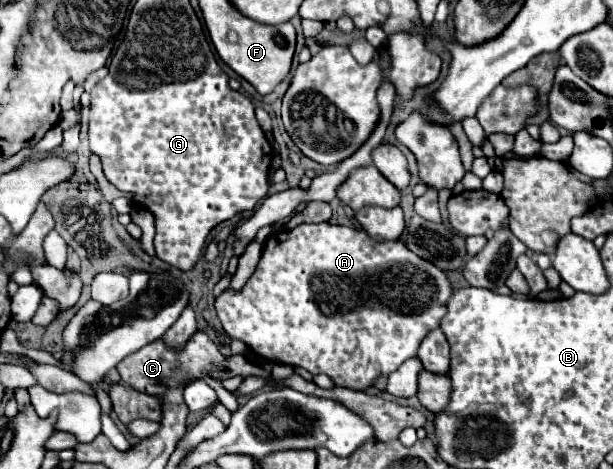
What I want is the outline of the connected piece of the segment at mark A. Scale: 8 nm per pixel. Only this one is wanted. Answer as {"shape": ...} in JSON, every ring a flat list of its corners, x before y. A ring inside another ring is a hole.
{"shape":[[303,223,295,227,293,231,279,231,273,233,265,245,263,253,259,259,257,269,253,275,247,279,243,289,235,291,233,287,227,287,217,299,215,299,215,309,217,317,225,329,225,333,231,339,243,341,249,349,253,349,261,359,273,361,273,363,287,363,293,367,303,367,313,375,325,373,329,375,335,385,347,387,347,389,357,389,363,391,367,389,379,375,389,375,393,373,401,363,405,363,411,357,417,357,417,349,425,335,433,329,439,327,441,319,447,313,447,299,453,295,453,285,447,277,447,271,439,269,431,261,415,255,403,241,373,241,363,229,353,229,353,227,343,227,343,225,331,225,331,223]]}

